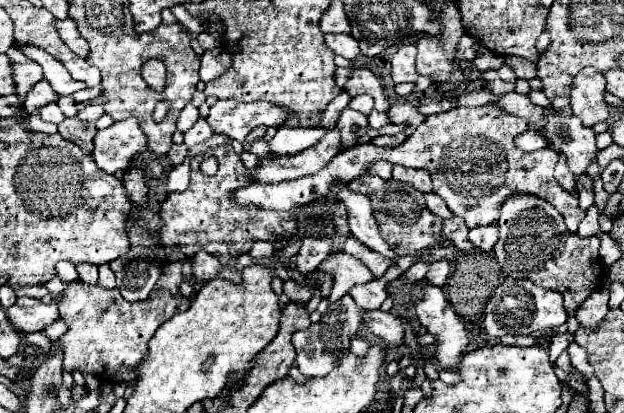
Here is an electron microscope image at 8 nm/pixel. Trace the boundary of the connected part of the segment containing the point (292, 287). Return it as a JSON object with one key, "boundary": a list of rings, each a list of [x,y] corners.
{"boundary":[[[296,280],[284,282],[284,292],[286,292],[288,298],[294,300],[294,302],[308,302],[308,300],[312,298],[310,290],[308,290],[306,286],[300,286]]]}

